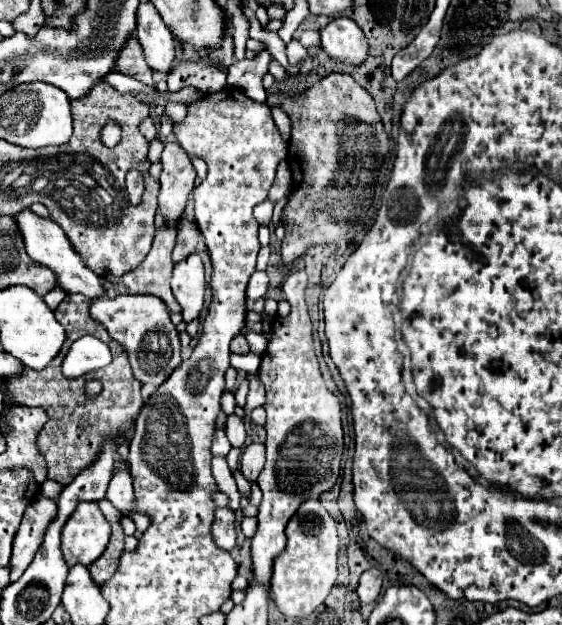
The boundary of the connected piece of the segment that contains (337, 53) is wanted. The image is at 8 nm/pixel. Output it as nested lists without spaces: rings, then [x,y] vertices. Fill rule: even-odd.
[[[333,18],[321,28],[321,48],[339,62],[359,66],[367,58],[367,40],[361,28],[349,18]]]

